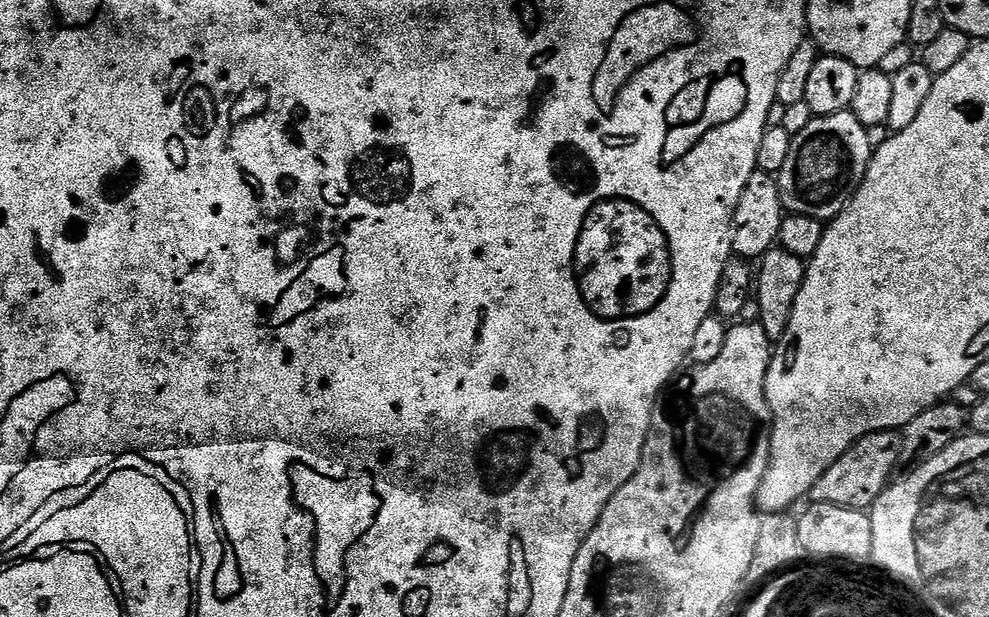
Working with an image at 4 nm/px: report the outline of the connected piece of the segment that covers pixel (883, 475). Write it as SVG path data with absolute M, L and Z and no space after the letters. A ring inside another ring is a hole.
M899 431L875 432L866 434L857 444L850 446L818 482L814 482L810 493L811 503L833 504L847 508L871 509L873 502L884 493L893 479L892 471L897 471L900 463L900 437Z

